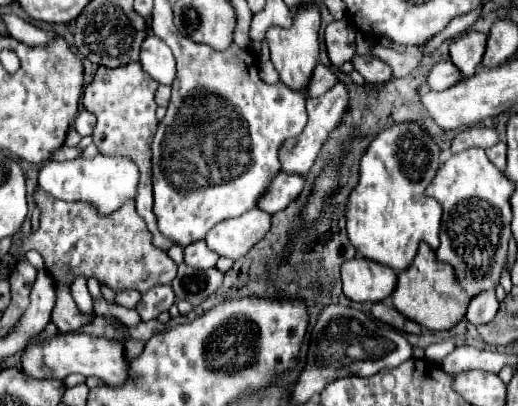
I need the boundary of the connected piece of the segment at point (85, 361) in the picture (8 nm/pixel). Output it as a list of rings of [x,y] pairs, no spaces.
[[[82,332],[72,334],[56,334],[52,338],[46,338],[42,342],[34,342],[26,346],[26,352],[22,352],[22,370],[24,374],[32,378],[60,378],[70,374],[84,374],[84,376],[98,376],[106,386],[122,386],[128,378],[130,360],[126,358],[124,342],[110,340],[102,336],[88,336]]]

